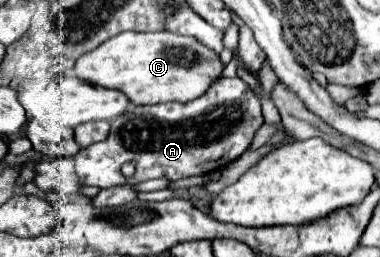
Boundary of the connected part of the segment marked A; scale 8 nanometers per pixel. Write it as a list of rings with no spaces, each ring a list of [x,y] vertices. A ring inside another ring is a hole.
[[[239,76],[223,78],[199,96],[199,100],[189,104],[131,104],[119,120],[111,122],[111,136],[107,136],[103,144],[91,144],[91,148],[83,148],[71,156],[73,170],[79,184],[97,188],[137,184],[151,178],[179,180],[203,176],[213,170],[223,170],[239,158],[253,142],[261,124],[261,102],[251,86]],[[125,162],[135,164],[135,174],[129,178],[121,172]]]

